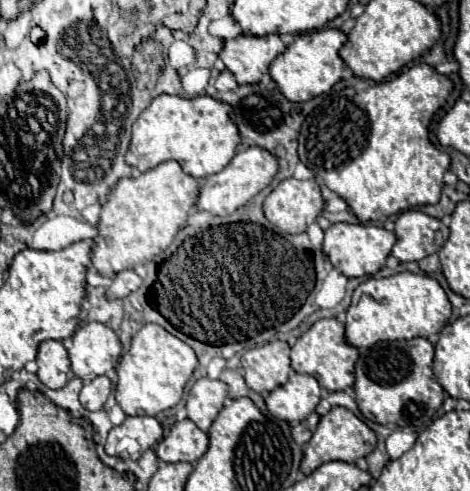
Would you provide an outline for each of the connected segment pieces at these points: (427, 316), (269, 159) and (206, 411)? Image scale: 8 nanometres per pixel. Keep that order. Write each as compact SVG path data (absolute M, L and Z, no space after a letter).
M402 271L384 279L370 277L368 281L360 283L352 293L352 303L346 309L346 341L354 347L370 347L378 341L400 341L400 339L412 339L412 337L428 337L432 333L440 333L440 329L446 325L448 317L452 313L452 305L440 287L440 283L434 277L428 275L416 275L410 271Z
M260 147L238 149L238 153L232 157L232 161L220 173L214 173L200 183L198 199L194 205L198 211L206 211L212 215L230 215L244 203L248 203L258 191L268 187L268 183L276 175L276 171L278 171L278 161L268 151L264 151Z
M208 377L198 379L186 399L188 419L194 421L202 431L208 431L208 427L212 425L212 421L216 419L218 411L224 405L226 393L228 393L226 383L212 381Z

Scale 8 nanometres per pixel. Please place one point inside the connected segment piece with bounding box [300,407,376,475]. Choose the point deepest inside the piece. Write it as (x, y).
(340, 436)

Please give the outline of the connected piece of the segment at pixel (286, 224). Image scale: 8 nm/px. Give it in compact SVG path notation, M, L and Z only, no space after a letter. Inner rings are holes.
M284 179L264 199L262 211L266 219L284 233L304 233L322 213L324 199L316 181Z

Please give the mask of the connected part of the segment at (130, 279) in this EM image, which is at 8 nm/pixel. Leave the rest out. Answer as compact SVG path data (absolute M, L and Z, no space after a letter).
M120 271L116 277L114 277L114 281L112 281L112 285L106 289L106 299L118 299L118 297L126 297L126 295L130 295L132 291L136 291L138 287L140 287L140 283L142 283L142 279L134 273L134 271Z

